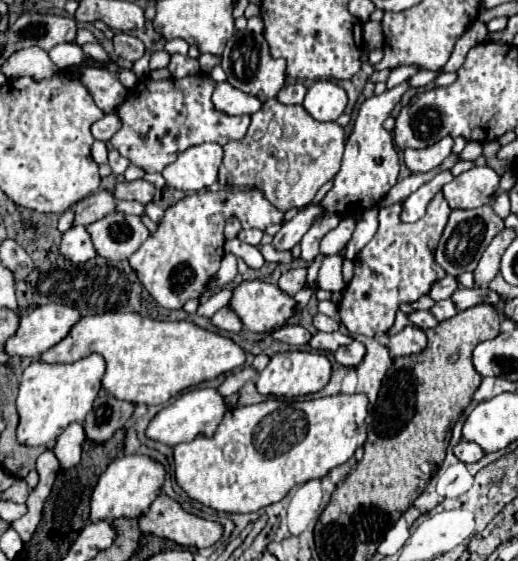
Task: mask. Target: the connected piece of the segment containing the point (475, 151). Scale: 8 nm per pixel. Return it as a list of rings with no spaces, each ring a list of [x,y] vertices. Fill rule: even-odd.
[[[470,141],[459,154],[459,161],[465,160],[474,161],[481,155],[482,144],[475,141]]]

